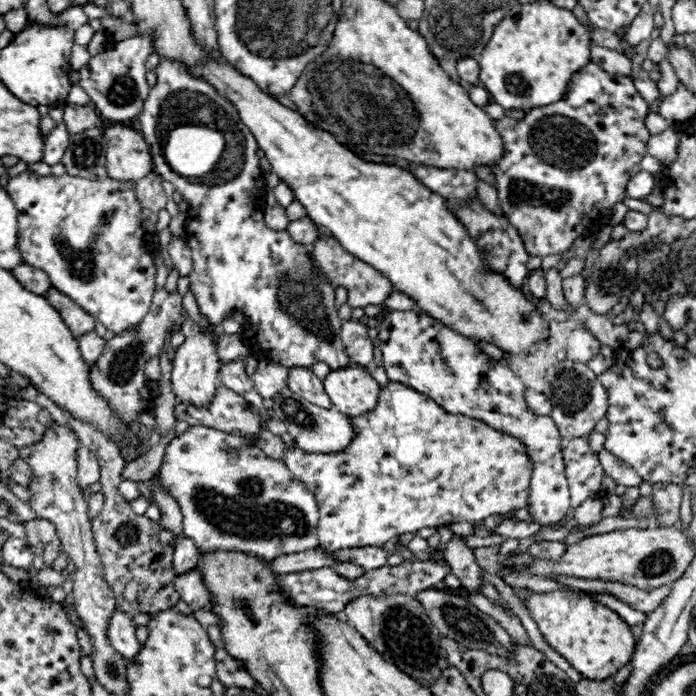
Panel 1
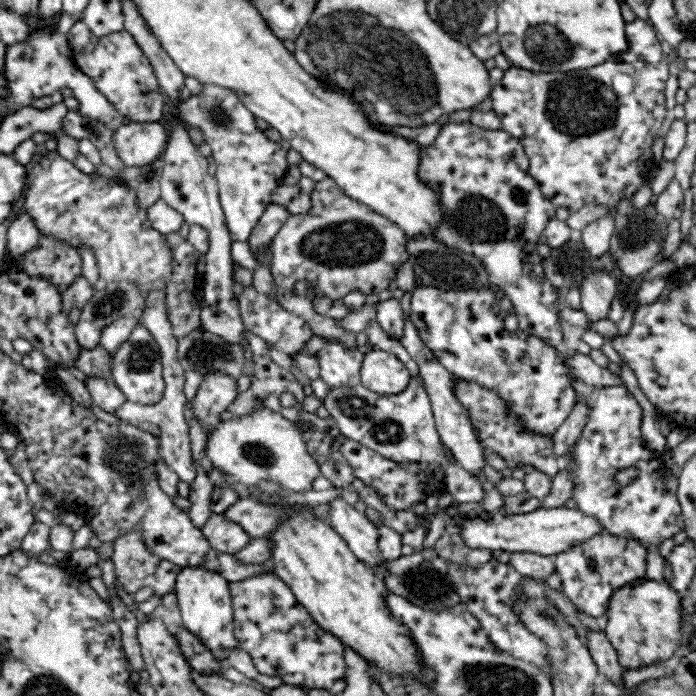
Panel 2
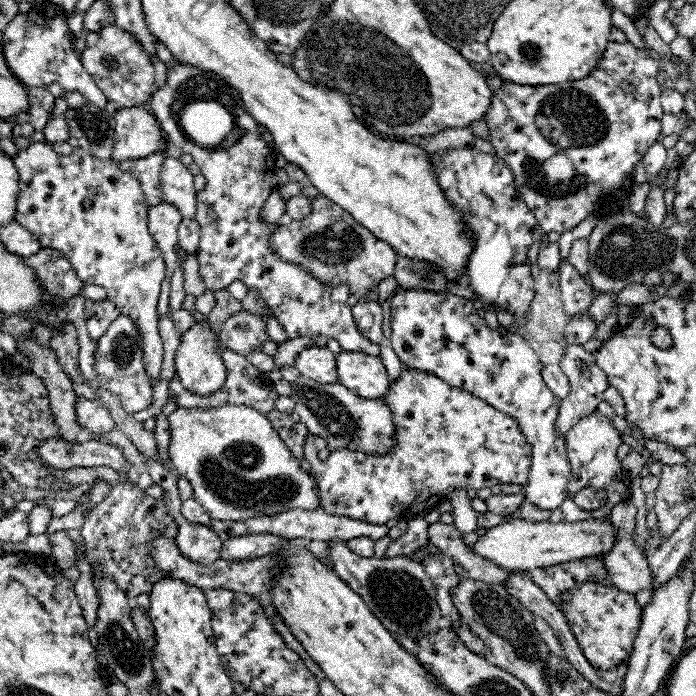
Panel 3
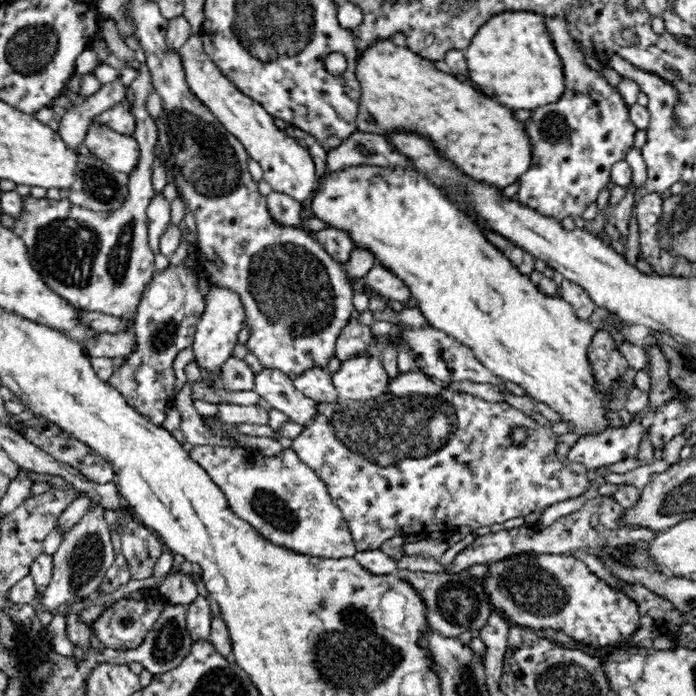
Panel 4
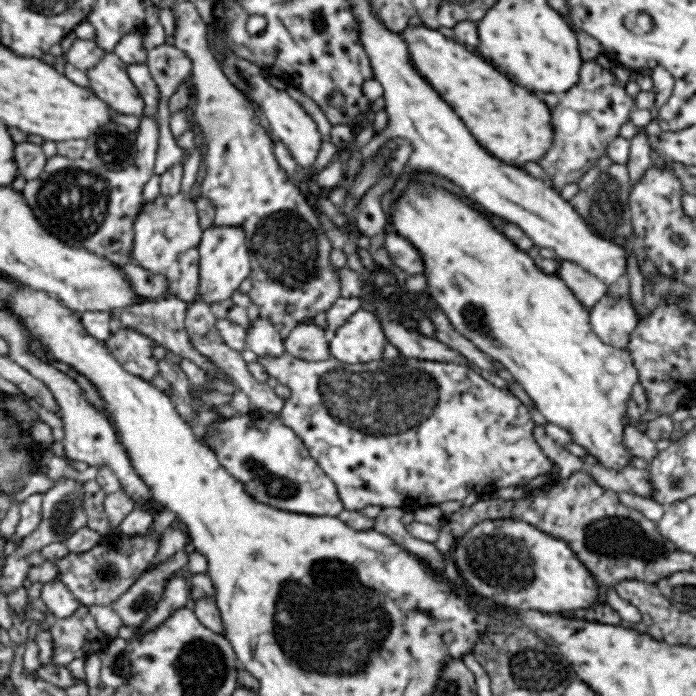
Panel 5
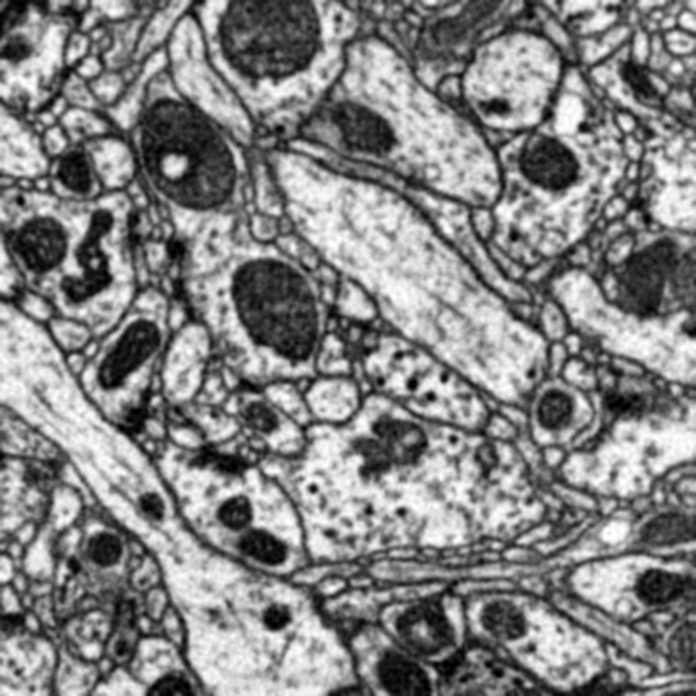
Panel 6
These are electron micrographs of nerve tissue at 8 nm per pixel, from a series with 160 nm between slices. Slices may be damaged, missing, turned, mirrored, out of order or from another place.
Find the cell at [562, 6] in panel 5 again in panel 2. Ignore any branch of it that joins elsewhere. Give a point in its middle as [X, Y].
[588, 134]

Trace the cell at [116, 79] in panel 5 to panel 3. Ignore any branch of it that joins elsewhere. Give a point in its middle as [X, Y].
[137, 135]

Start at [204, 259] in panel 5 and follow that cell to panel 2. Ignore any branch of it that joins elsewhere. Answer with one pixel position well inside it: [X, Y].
[218, 390]

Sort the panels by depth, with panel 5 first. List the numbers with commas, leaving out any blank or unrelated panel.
5, 4, 6, 1, 3, 2

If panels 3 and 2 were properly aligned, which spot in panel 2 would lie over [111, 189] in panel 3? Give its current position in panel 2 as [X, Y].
[124, 190]

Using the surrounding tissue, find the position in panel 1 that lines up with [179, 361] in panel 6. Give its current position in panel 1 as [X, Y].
[196, 344]

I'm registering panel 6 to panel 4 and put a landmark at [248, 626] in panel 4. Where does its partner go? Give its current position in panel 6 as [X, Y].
[203, 633]

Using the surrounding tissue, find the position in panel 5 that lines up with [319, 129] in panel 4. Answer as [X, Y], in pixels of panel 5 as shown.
[330, 95]

